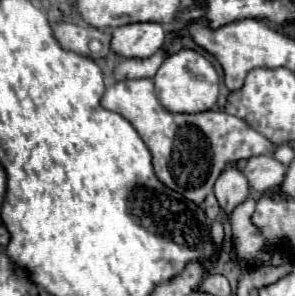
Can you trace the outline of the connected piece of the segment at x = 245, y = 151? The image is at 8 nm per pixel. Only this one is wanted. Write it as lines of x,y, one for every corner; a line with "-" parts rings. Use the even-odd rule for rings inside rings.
152,79
118,81
106,89
102,105
120,113
142,137
154,159
156,177
172,191
200,205
212,191
218,175
228,163
250,159
254,155
270,155
276,145
262,133
254,131
246,121
224,111
204,111
196,115
168,113
162,109

